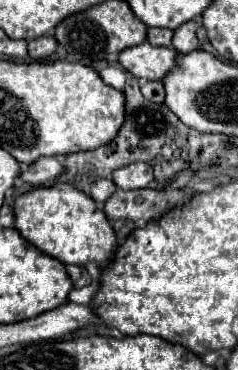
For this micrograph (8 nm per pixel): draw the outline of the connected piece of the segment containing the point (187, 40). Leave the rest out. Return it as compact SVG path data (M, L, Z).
M195 20L181 24L181 28L177 28L177 30L175 30L175 36L173 36L173 48L175 48L177 52L181 52L181 54L199 50L199 48L201 48L199 28L201 28L201 24L195 22Z

